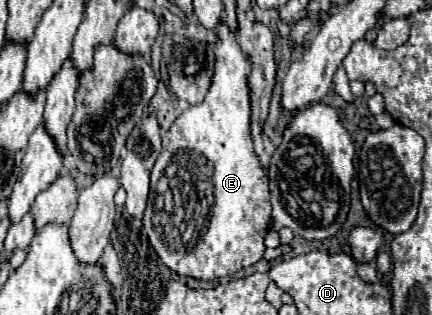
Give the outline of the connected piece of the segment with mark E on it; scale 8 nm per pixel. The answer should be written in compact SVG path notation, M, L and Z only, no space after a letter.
M223 22L217 26L217 34L217 62L211 88L201 104L187 108L163 134L163 150L151 170L151 192L147 210L143 214L143 228L159 260L179 276L207 282L217 282L257 264L265 252L263 238L271 220L267 172L261 168L253 152L253 140L249 132L251 110L247 74L251 70L251 62L241 52L235 40L235 32L231 32Z

